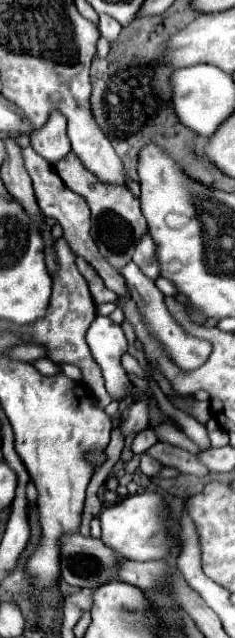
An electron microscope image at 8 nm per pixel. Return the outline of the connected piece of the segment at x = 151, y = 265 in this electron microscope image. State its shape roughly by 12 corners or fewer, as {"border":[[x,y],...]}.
{"border":[[149,232],[139,238],[133,262],[157,280],[159,260]]}

